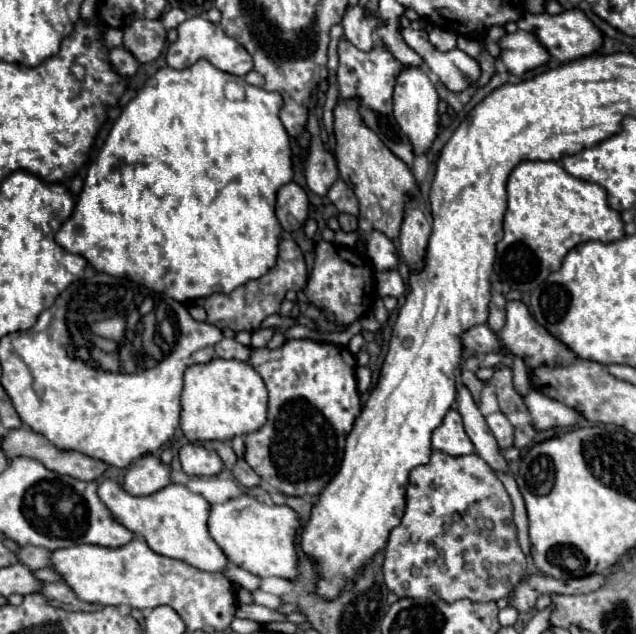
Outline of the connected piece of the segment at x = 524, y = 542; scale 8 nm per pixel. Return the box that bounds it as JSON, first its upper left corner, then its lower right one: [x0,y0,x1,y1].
[498,473,530,555]

